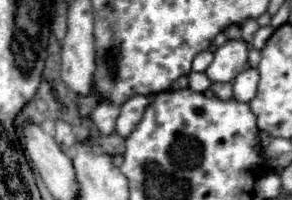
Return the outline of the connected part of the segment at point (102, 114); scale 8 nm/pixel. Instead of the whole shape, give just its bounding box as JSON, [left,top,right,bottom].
[90,99,120,135]

